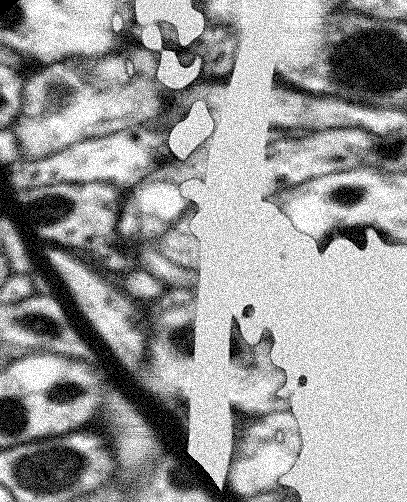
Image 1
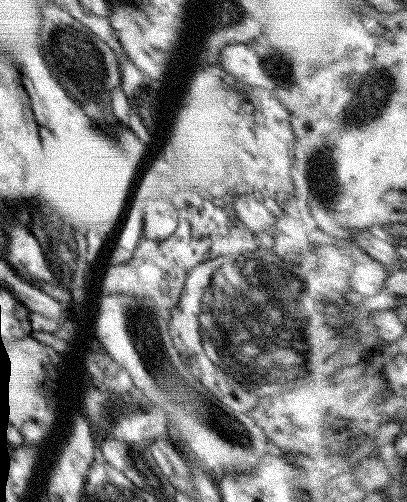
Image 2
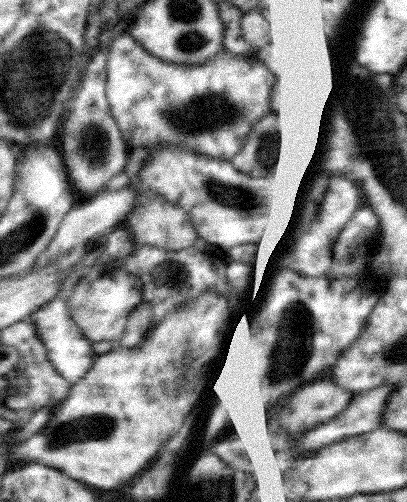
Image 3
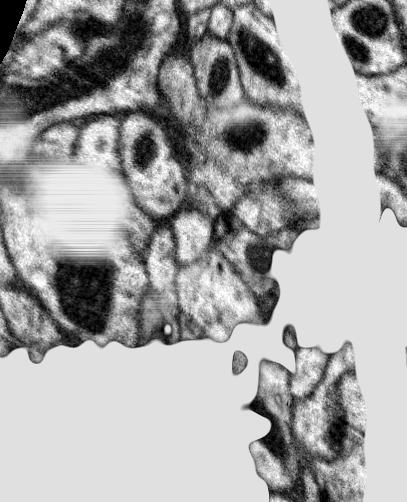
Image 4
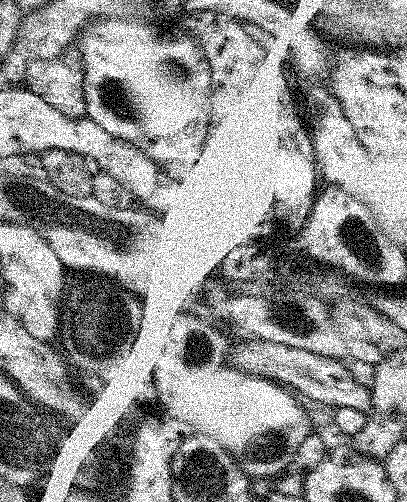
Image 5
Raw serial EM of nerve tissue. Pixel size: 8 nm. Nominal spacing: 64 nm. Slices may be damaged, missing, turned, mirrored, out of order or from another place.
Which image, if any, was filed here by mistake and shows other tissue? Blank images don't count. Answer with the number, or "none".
2

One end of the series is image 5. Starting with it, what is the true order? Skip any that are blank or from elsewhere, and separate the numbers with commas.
5, 1, 4, 3

